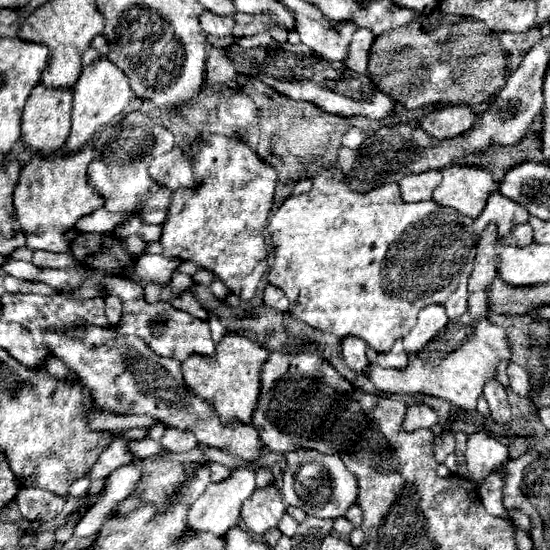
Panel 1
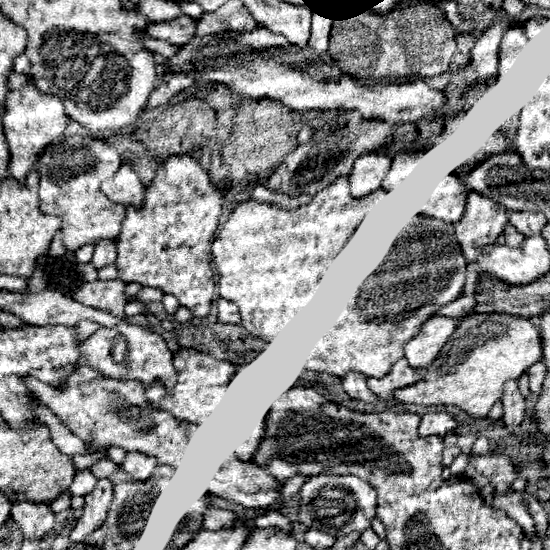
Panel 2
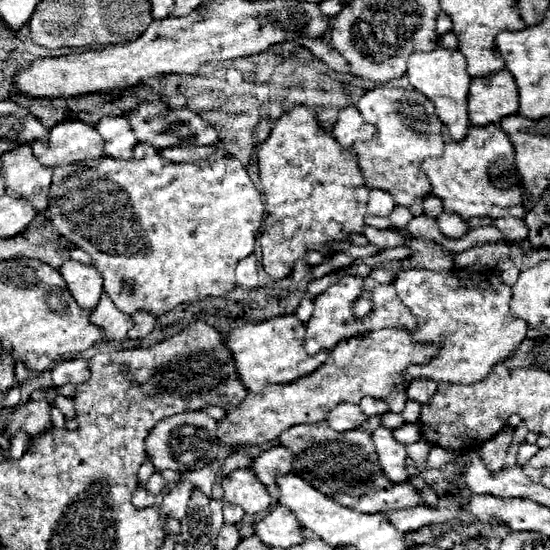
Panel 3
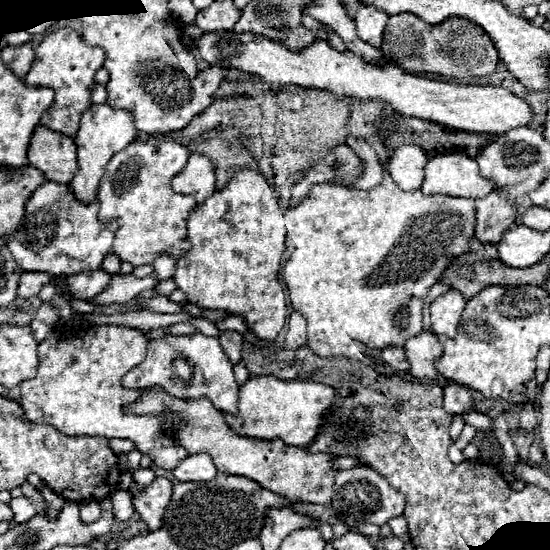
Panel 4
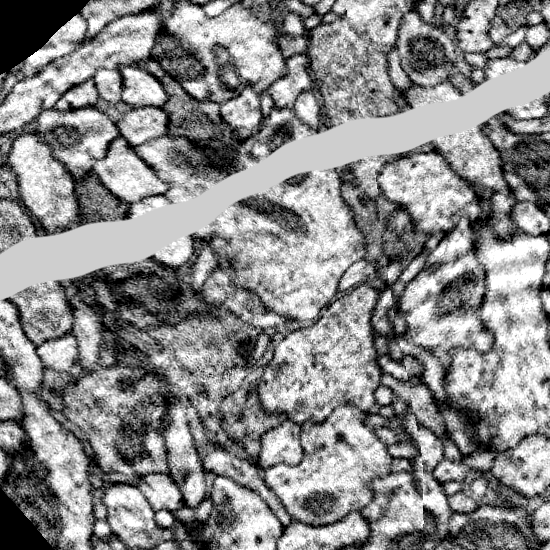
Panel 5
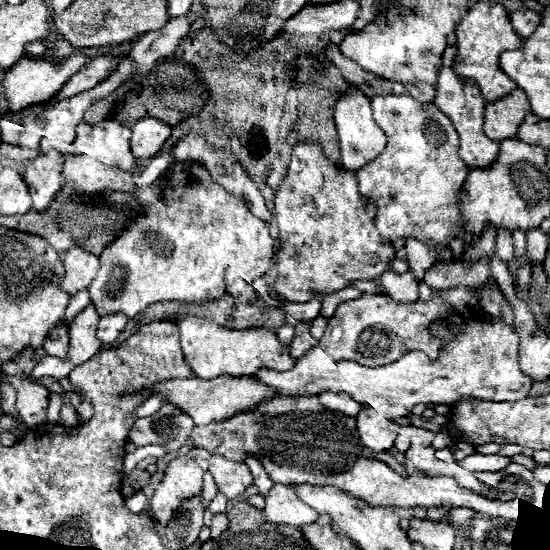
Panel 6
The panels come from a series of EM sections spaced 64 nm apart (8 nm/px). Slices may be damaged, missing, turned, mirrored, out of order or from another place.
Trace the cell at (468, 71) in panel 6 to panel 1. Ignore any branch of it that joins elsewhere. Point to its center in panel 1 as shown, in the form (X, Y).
(68, 25)

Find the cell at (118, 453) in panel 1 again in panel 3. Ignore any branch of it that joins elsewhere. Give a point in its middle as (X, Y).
(408, 434)

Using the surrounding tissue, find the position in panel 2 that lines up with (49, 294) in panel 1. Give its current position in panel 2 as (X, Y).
(13, 326)

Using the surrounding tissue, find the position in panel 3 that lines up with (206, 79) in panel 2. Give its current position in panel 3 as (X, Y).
(285, 37)

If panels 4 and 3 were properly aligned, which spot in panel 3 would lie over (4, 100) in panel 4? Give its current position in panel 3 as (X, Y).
(541, 46)

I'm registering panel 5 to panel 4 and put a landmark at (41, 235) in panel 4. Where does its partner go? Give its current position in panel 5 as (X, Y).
(412, 543)

